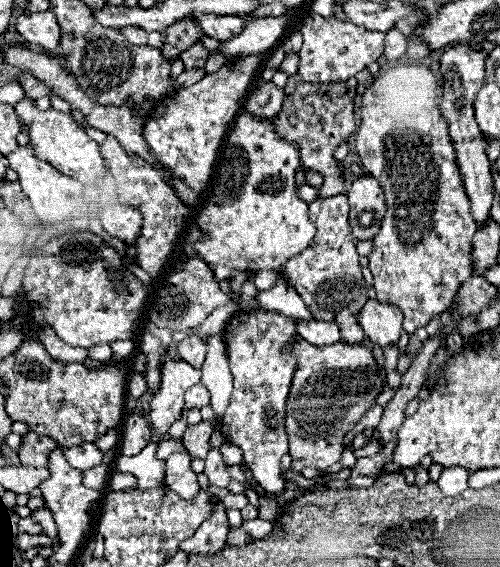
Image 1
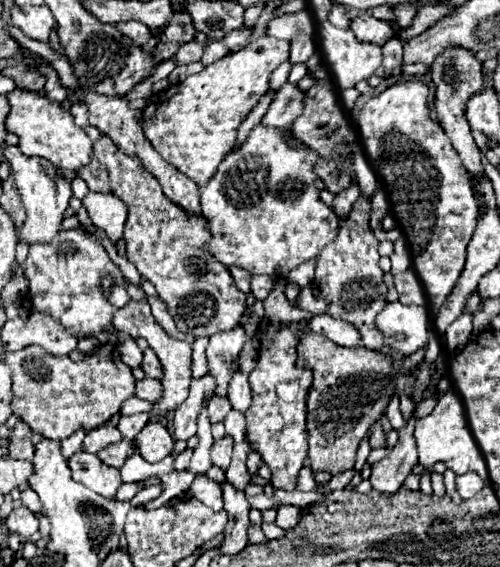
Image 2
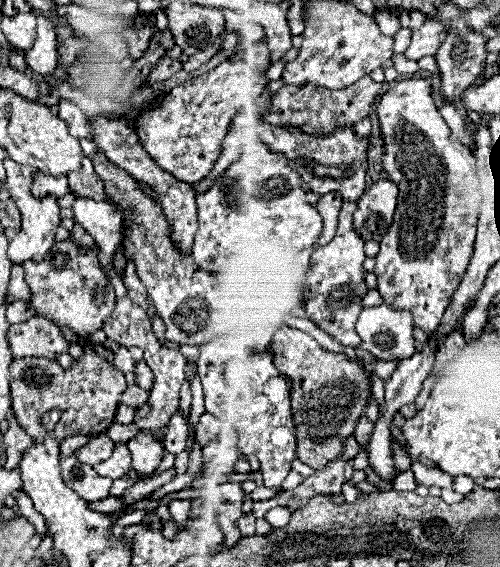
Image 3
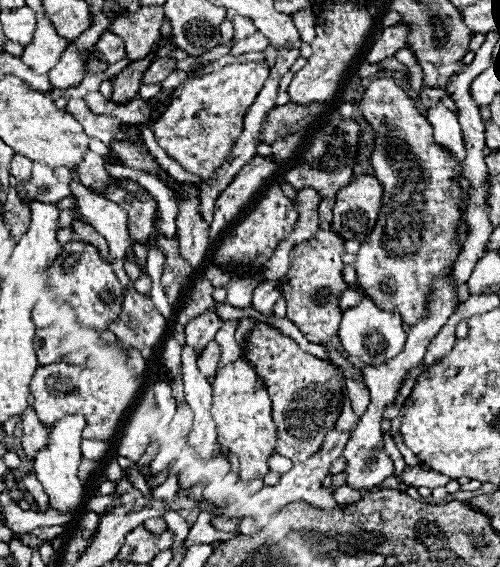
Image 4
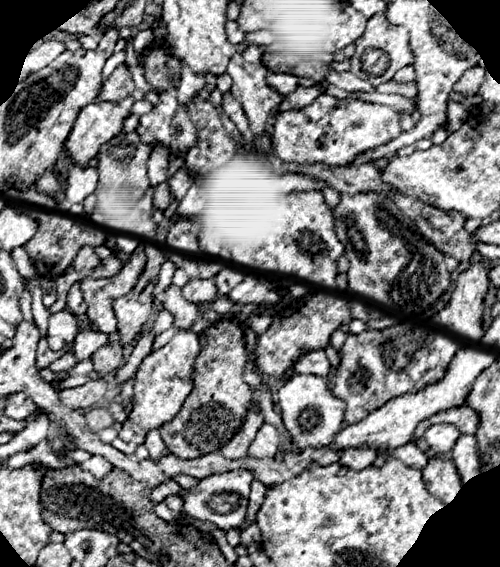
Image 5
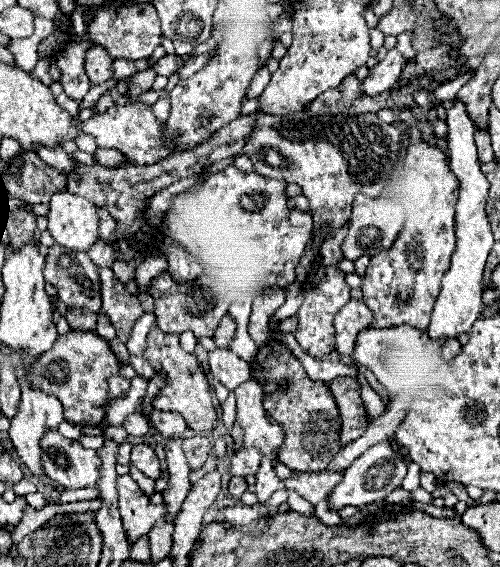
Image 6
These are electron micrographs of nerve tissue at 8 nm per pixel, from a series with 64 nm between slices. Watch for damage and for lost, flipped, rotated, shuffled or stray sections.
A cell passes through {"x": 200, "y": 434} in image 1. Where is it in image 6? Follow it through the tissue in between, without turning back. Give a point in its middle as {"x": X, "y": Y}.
{"x": 188, "y": 528}

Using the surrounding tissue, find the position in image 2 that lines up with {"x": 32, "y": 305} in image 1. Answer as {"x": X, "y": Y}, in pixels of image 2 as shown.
{"x": 28, "y": 300}

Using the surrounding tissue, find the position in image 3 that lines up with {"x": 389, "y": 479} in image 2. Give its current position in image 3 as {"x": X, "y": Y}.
{"x": 382, "y": 475}

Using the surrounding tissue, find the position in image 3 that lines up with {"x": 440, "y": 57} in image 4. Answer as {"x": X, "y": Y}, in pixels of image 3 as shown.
{"x": 454, "y": 60}

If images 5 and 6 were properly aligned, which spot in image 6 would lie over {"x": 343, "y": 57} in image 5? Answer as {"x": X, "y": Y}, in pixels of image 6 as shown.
{"x": 162, "y": 46}

